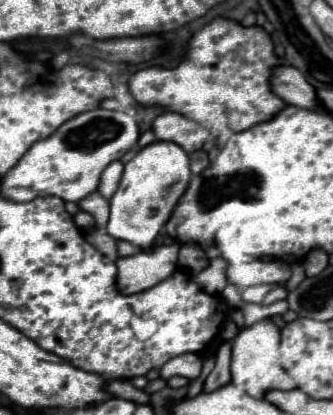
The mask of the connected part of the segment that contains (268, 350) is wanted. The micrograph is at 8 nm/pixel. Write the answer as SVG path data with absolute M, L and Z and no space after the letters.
M265 318L253 326L241 328L241 332L233 338L233 354L231 354L231 382L245 390L253 398L263 398L267 390L293 390L295 380L283 372L279 364L279 328L271 318Z

